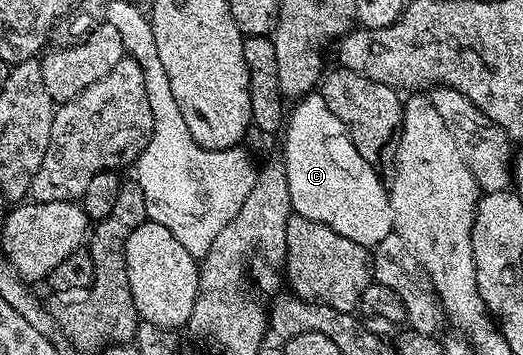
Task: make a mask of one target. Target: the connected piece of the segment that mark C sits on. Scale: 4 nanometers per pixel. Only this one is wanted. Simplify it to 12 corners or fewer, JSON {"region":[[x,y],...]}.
{"region":[[318,92],[293,105],[293,211],[373,248],[389,189]]}

